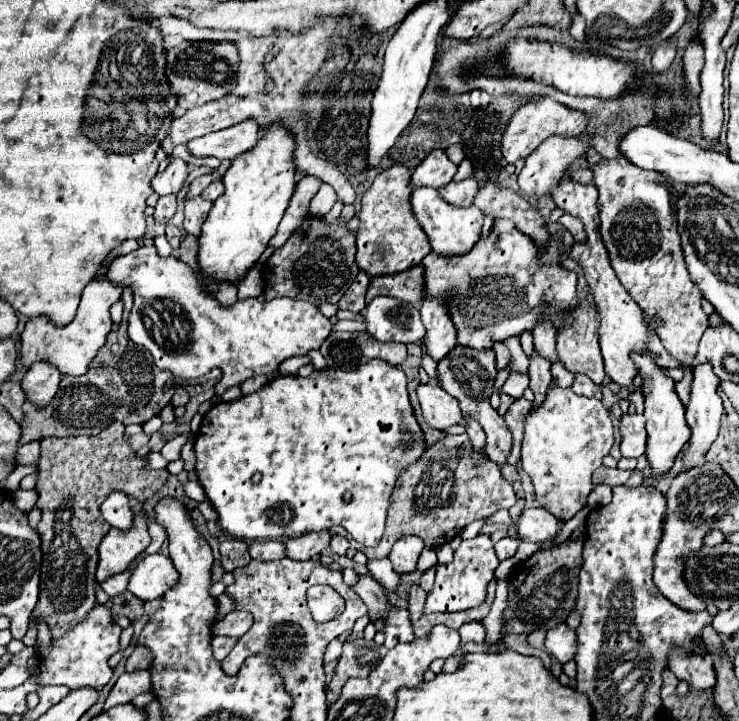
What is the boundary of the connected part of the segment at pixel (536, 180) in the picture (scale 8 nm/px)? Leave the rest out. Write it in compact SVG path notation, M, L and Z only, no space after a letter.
M581 134L579 138L549 138L525 158L525 166L519 174L519 188L529 196L551 194L573 160L577 160L579 154L585 154L587 148L591 148L591 136L587 134Z

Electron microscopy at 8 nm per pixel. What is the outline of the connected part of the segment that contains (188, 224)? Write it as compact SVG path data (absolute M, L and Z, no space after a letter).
M201 196L185 200L185 220L183 220L183 228L185 228L189 234L199 236L201 226L203 226L203 222L205 222L211 206L213 206L213 204L207 202L207 200L203 200Z

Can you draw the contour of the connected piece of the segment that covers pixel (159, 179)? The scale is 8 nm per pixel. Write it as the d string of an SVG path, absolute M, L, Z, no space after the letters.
M169 158L169 160L171 164L167 166L167 170L159 172L151 182L151 188L157 196L177 194L183 188L183 182L187 178L187 172L189 172L187 162L181 158Z

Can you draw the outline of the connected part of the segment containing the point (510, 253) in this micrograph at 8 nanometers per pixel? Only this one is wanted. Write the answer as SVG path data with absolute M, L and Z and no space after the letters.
M495 220L493 226L491 226L491 230L489 230L489 236L479 238L477 240L477 246L473 246L473 250L469 250L469 254L461 254L461 258L439 258L439 254L433 254L431 252L431 254L427 254L423 258L421 264L425 268L425 274L423 274L425 276L425 298L443 298L443 296L447 296L445 306L449 310L449 316L453 318L453 324L457 326L457 344L459 346L469 346L469 348L475 348L475 350L493 348L495 342L505 342L507 338L521 336L527 330L531 332L537 326L539 320L551 322L553 328L559 332L563 328L561 314L563 312L571 312L571 310L575 310L579 306L579 298L577 298L577 276L575 276L575 272L561 268L561 256L563 256L563 252L565 252L565 246L563 246L563 242L561 242L559 236L551 236L549 242L539 250L539 246L527 234L519 234L519 230L517 230L517 226L515 226L513 220Z

